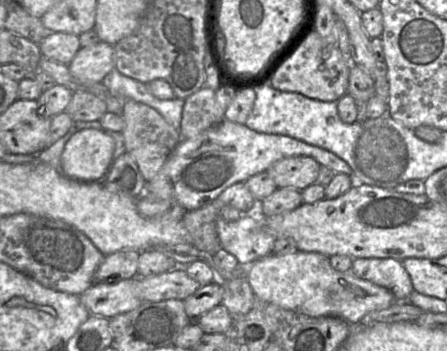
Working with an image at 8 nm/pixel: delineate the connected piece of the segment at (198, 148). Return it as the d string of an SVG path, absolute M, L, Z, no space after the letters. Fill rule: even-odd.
M223 119L194 138L182 139L157 175L147 184L145 194L162 200L176 200L186 211L215 200L237 182L266 172L275 162L293 156L309 156L336 173L352 175L350 166L332 152L301 140L278 134L258 133L245 124Z

